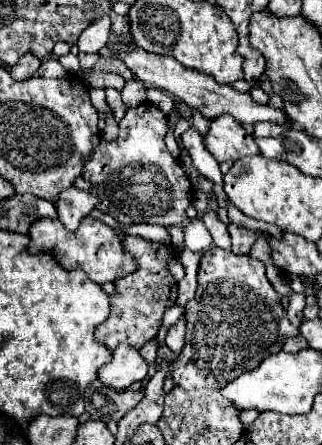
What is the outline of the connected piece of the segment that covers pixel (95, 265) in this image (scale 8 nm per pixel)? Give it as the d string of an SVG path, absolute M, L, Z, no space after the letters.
M87 216L75 232L69 232L67 228L63 228L63 224L57 218L37 220L29 228L29 238L31 240L29 240L27 250L31 254L51 252L65 270L83 270L97 284L115 282L127 274L131 274L137 268L135 260L131 260L131 256L127 256L121 250L121 240L115 234L115 230L99 220L93 220L91 216Z

